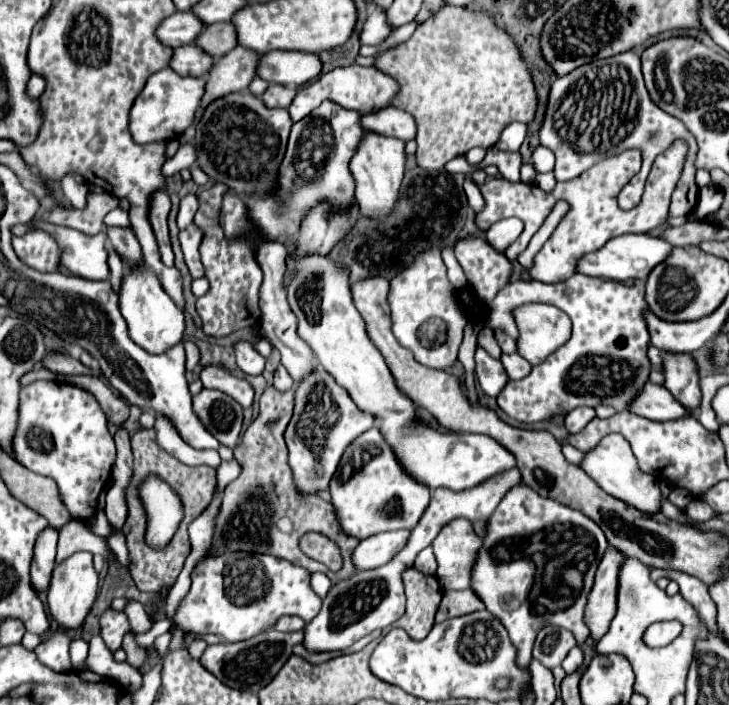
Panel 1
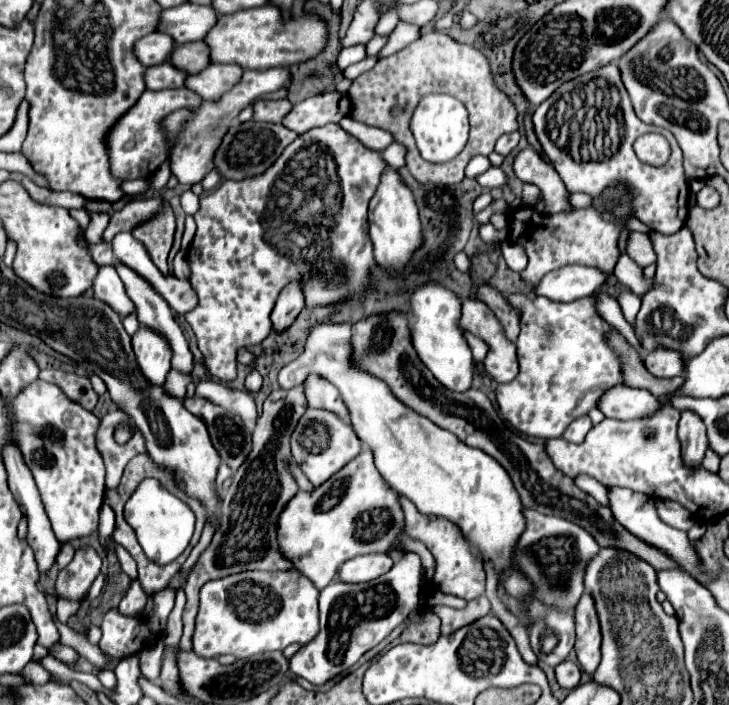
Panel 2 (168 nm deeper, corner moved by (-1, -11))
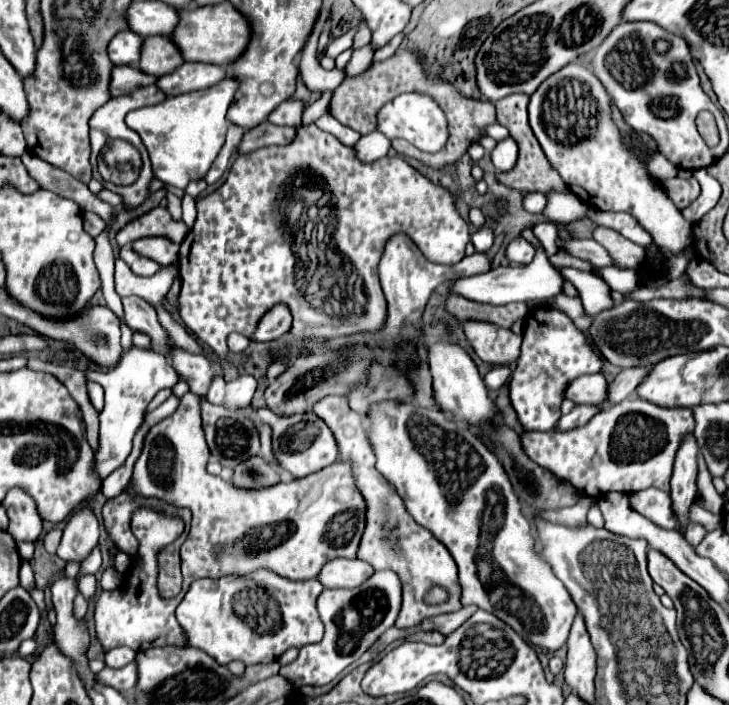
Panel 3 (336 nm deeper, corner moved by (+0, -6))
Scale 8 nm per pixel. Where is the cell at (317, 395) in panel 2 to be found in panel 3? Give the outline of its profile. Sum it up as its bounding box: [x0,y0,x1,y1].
[313,395,461,627]

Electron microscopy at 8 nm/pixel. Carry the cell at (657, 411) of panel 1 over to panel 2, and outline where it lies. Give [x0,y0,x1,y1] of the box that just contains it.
[596,386,662,420]

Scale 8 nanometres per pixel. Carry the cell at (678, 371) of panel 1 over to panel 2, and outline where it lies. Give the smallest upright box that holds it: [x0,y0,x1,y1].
[678,412,708,470]

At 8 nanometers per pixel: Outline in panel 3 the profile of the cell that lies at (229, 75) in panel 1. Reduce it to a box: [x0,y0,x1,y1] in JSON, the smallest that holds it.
[157,63,227,97]

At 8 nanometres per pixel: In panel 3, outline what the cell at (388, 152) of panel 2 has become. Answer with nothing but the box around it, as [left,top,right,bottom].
[355,131,391,161]

